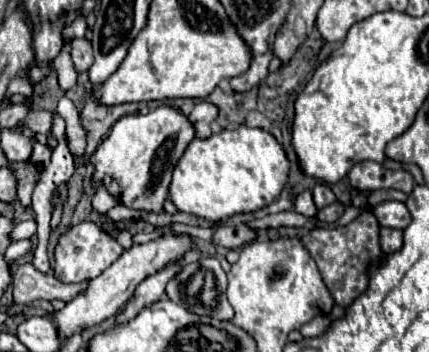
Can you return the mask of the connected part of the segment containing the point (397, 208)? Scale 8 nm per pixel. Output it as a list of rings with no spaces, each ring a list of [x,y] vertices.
[[[381,202],[373,208],[373,214],[381,226],[403,230],[411,222],[411,214],[403,202]]]

